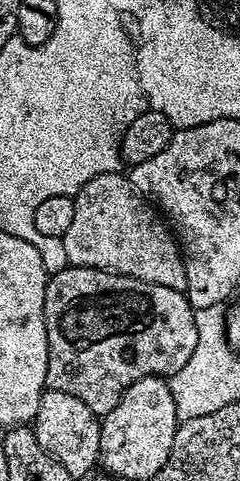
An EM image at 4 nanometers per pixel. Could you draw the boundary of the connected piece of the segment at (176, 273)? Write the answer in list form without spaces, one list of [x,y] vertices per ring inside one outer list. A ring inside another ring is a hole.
[[[125,173],[101,174],[88,180],[88,184],[84,184],[78,189],[78,193],[73,195],[73,200],[76,213],[72,215],[68,232],[64,232],[60,239],[60,246],[66,253],[65,261],[69,265],[123,274],[129,278],[144,280],[148,284],[160,284],[164,288],[185,291],[186,262],[182,259],[177,237],[160,217],[159,211],[134,189]]]

